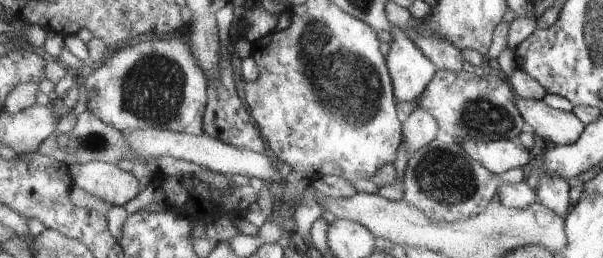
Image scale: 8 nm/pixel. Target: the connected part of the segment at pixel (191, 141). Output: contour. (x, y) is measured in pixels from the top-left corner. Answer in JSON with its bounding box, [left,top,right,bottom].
[126,128,287,192]

